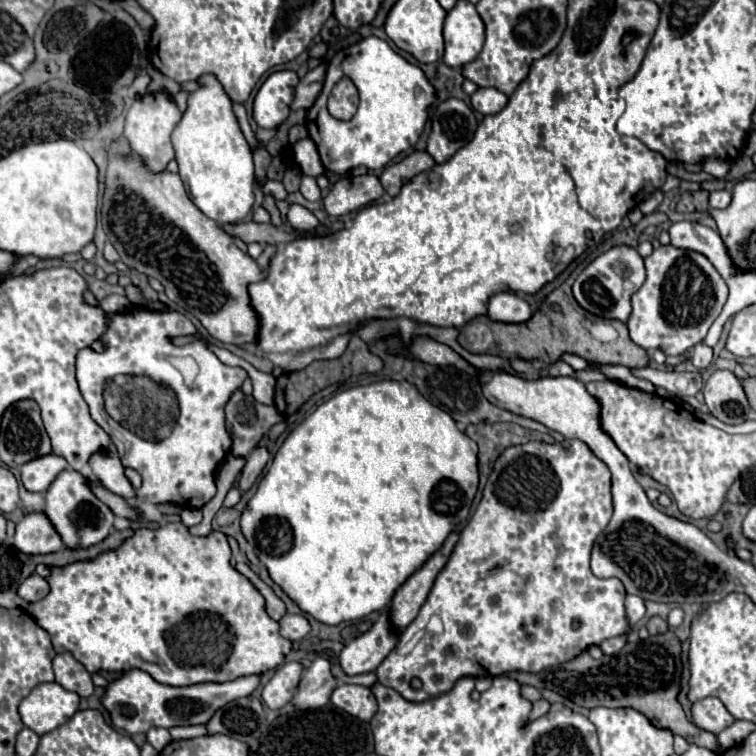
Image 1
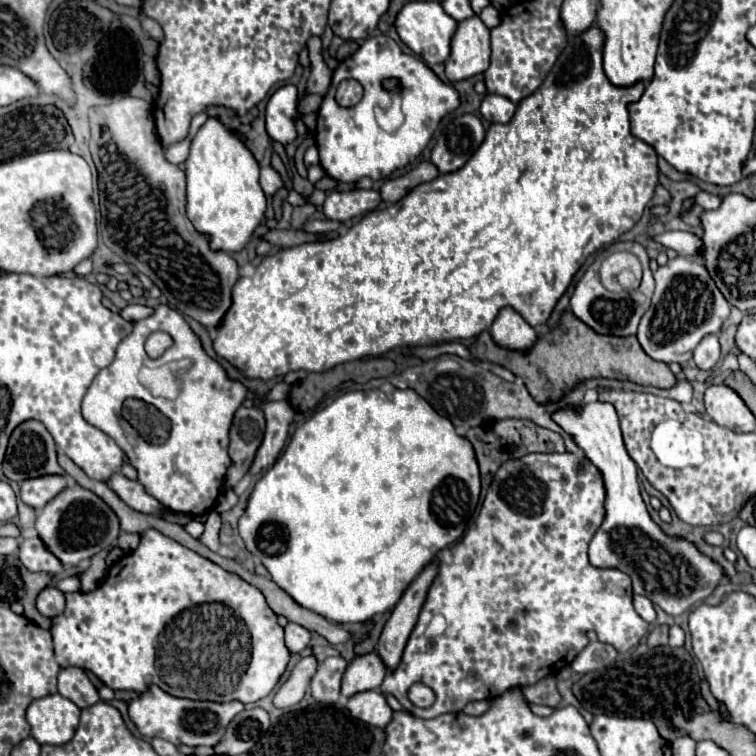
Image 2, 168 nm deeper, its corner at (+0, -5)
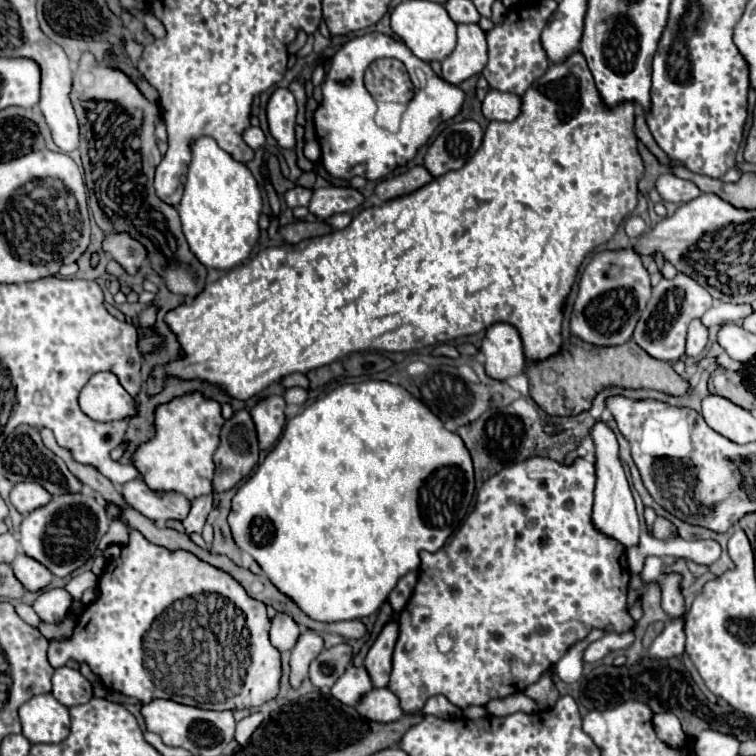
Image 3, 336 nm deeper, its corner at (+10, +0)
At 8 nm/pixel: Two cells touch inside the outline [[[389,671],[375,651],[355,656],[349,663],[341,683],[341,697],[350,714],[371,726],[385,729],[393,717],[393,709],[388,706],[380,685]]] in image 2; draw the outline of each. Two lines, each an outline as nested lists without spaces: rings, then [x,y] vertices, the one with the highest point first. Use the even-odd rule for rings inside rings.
[[[375,651],[355,656],[349,663],[341,683],[341,697],[355,696],[360,692],[380,689],[389,671]]]
[[[379,689],[360,692],[347,698],[345,706],[355,718],[377,728],[385,729],[393,717],[393,709],[388,706],[385,694]]]

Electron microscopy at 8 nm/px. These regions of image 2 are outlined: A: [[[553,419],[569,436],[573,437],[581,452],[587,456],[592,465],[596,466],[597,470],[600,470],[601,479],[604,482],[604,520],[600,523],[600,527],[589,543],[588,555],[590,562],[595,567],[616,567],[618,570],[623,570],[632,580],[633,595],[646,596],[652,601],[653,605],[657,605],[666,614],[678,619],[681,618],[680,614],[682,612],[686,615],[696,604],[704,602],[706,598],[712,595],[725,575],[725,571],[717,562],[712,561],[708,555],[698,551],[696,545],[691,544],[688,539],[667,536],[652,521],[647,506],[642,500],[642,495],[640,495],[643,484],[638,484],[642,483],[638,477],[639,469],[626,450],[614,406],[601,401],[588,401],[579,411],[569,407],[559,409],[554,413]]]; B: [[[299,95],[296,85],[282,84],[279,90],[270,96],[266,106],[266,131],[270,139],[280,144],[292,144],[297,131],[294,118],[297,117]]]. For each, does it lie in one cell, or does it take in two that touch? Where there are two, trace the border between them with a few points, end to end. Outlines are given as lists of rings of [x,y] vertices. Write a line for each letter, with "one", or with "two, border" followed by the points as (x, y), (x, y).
A: one
B: one

